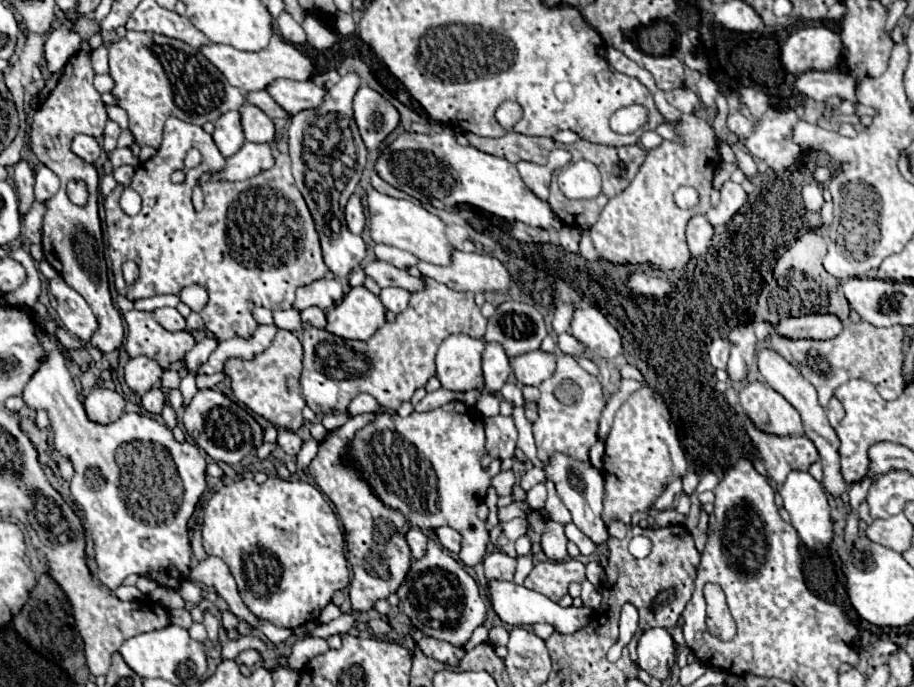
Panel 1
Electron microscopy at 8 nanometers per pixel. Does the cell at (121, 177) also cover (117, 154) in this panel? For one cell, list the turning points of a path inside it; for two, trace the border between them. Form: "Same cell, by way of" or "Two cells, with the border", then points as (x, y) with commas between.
Two cells, with the border (114, 169), (117, 169), (122, 165), (131, 165), (135, 168)

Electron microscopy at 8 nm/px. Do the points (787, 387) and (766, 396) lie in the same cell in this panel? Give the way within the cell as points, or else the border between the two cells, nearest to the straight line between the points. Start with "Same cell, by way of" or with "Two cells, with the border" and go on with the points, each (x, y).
Two cells, with the border (760, 378), (765, 384), (772, 387), (774, 391), (780, 393), (798, 411), (804, 435)

